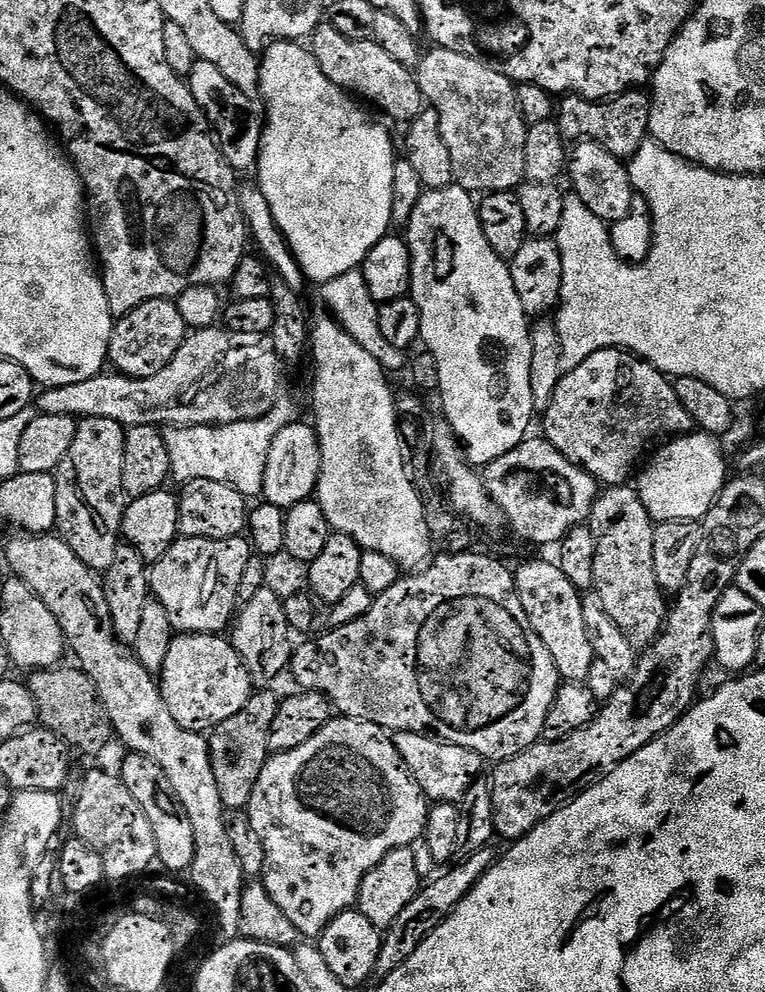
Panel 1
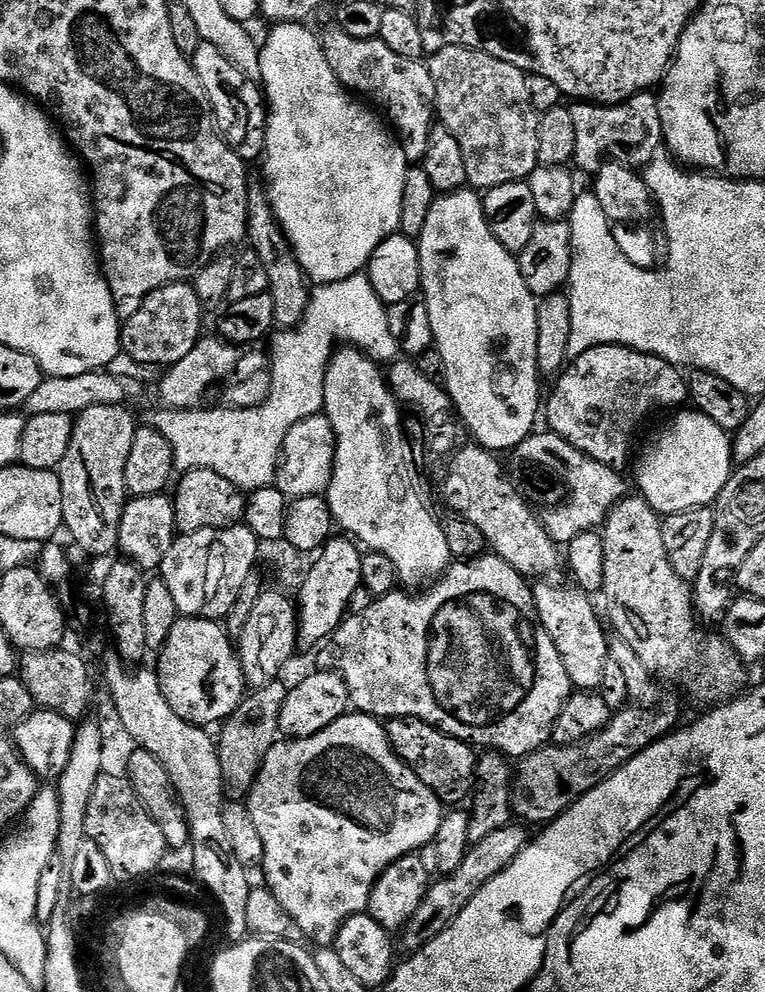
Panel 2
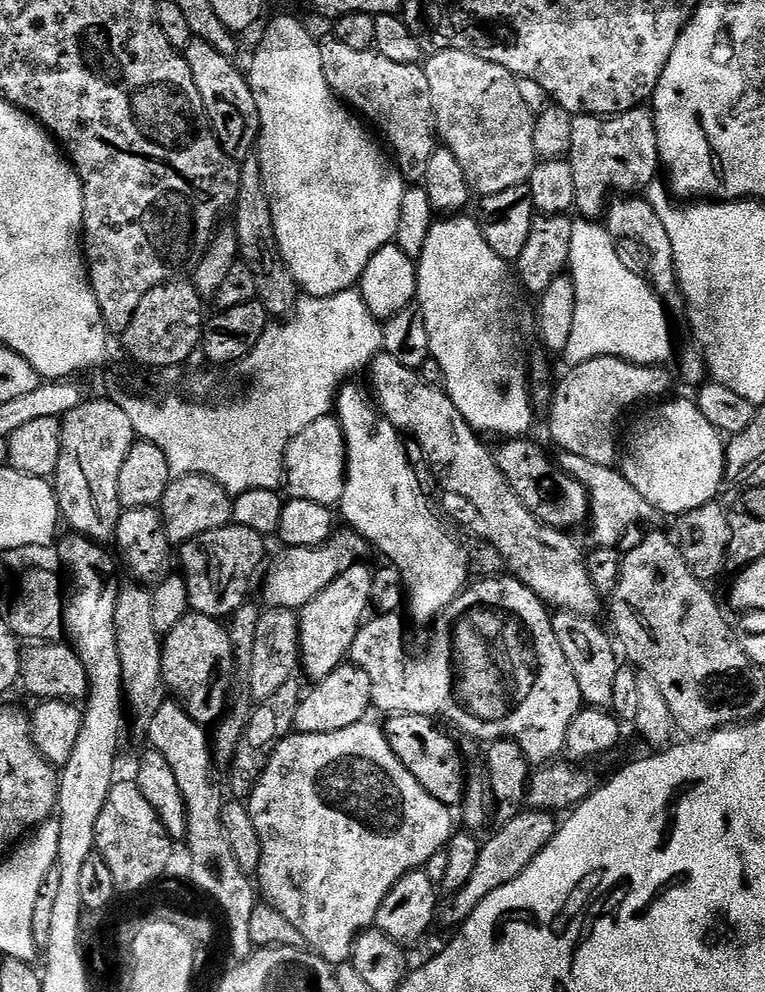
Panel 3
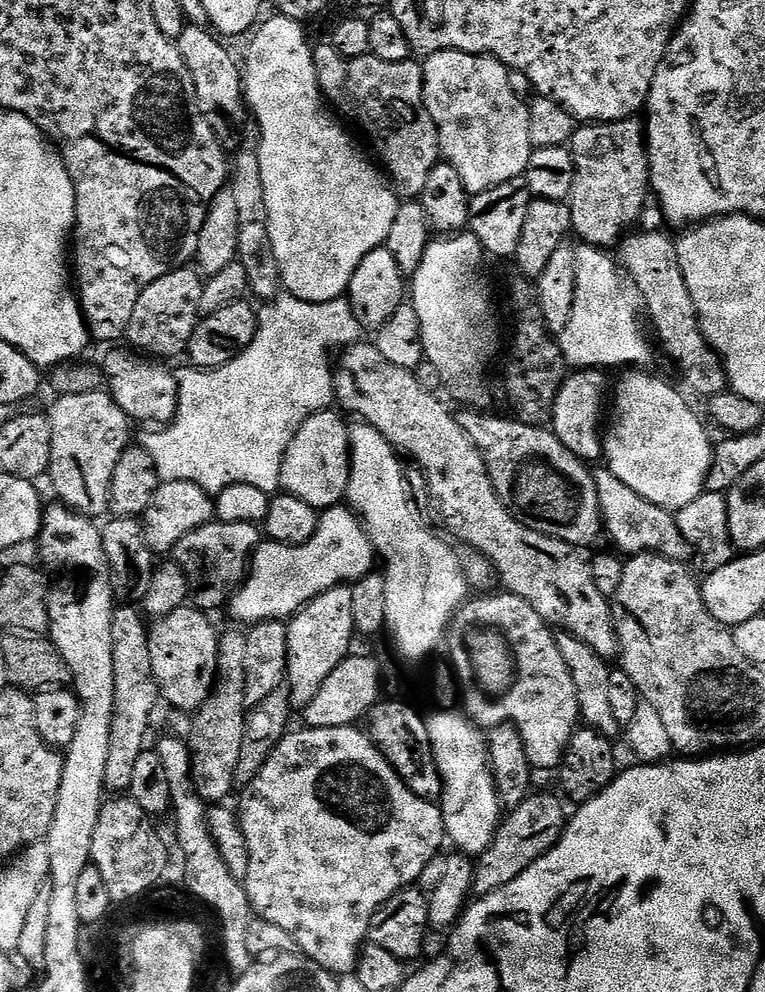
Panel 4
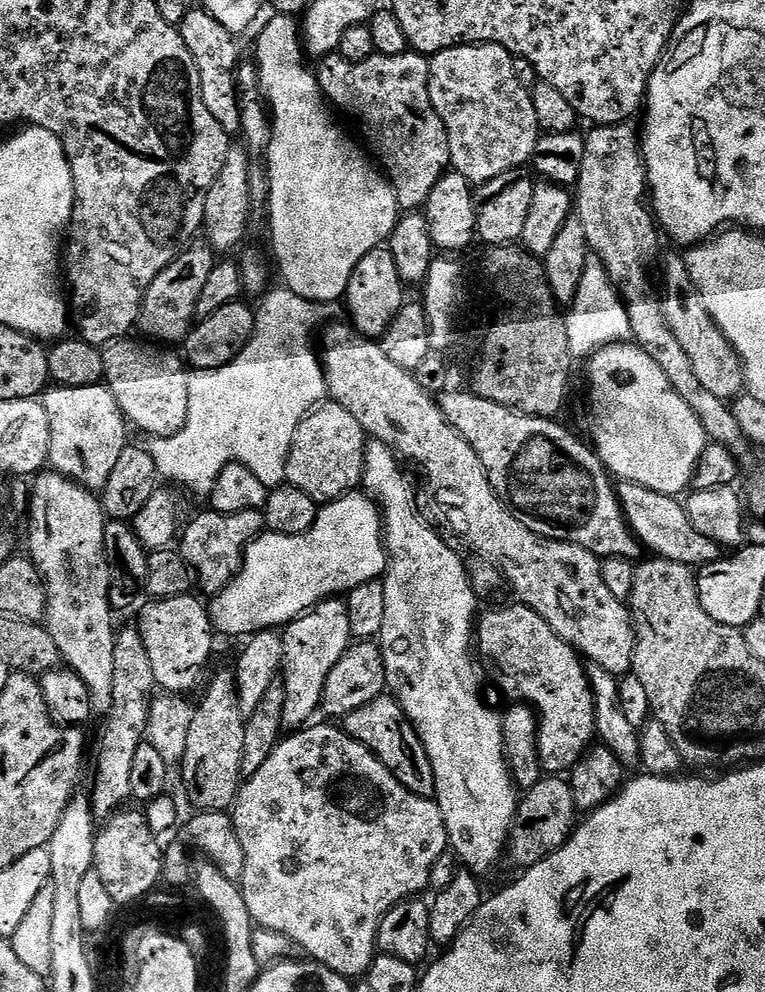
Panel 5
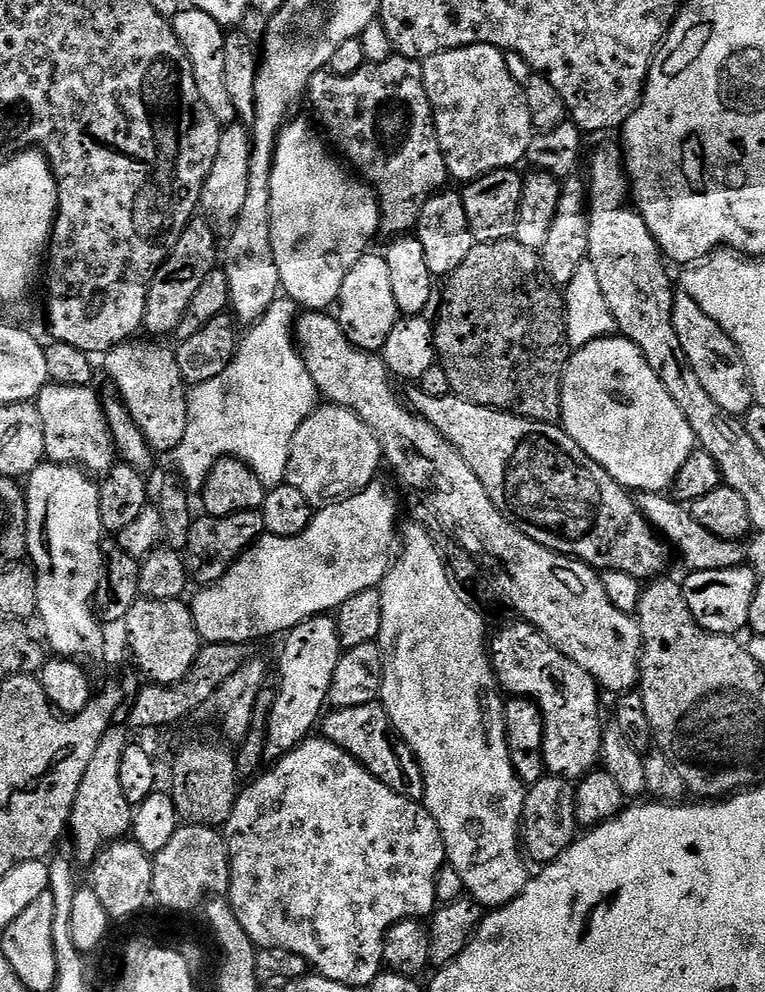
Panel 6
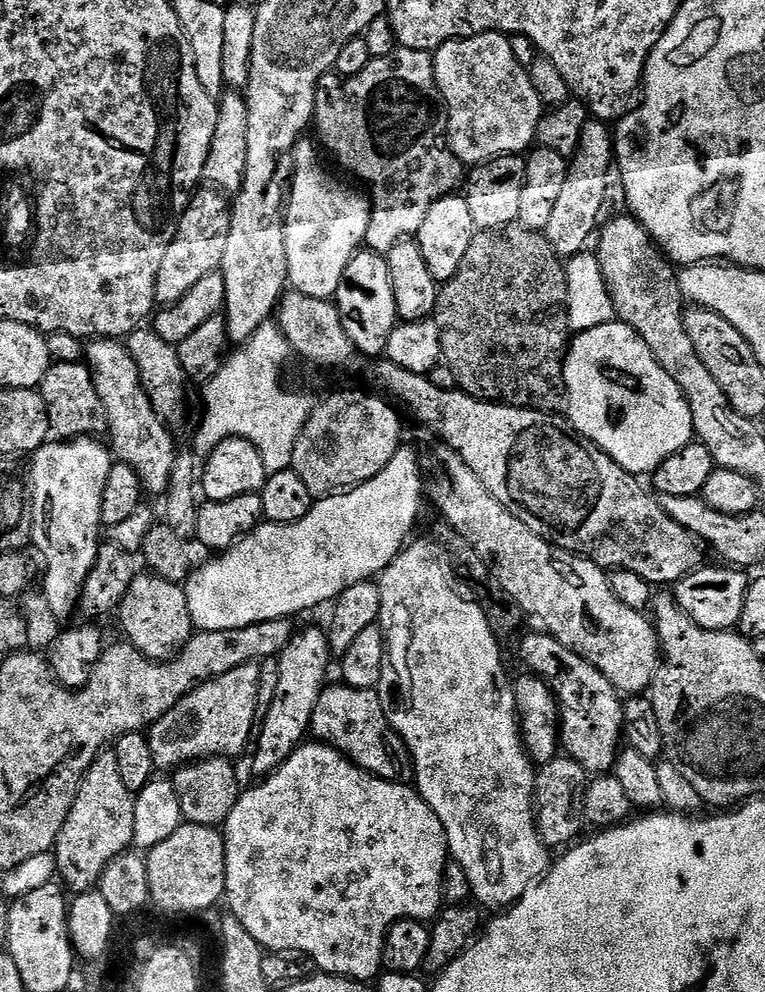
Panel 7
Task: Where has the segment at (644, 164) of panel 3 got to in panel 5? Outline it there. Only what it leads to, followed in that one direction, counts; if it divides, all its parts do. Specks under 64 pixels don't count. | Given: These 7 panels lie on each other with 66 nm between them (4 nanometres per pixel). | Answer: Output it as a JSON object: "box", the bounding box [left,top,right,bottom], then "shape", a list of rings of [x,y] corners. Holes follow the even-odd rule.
{"box":[574,123,746,450],"shape":[[[631,123],[623,124],[602,124],[593,127],[592,133],[584,136],[584,153],[582,154],[582,170],[580,179],[574,185],[574,210],[578,219],[582,222],[582,230],[586,230],[588,247],[593,253],[596,252],[599,261],[608,271],[612,283],[616,285],[620,299],[628,307],[628,317],[632,326],[635,343],[645,348],[662,366],[666,378],[672,383],[672,388],[682,399],[694,410],[694,414],[702,422],[705,437],[717,444],[725,444],[733,450],[740,450],[746,444],[746,437],[739,425],[738,418],[732,412],[731,407],[725,401],[719,400],[702,382],[698,380],[698,374],[694,372],[694,366],[690,362],[690,354],[682,350],[682,342],[674,336],[674,330],[670,328],[664,317],[665,305],[662,300],[656,297],[656,288],[648,277],[648,256],[656,252],[656,232],[658,224],[646,203],[648,186],[648,168],[644,165],[644,154],[642,151],[642,136],[639,131],[632,129]]]}

